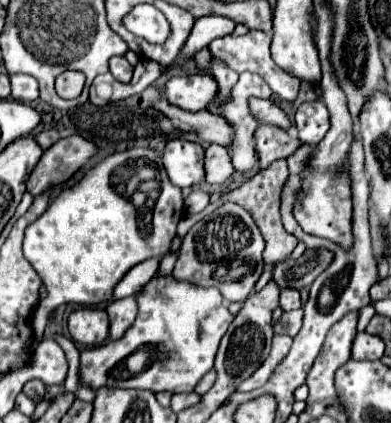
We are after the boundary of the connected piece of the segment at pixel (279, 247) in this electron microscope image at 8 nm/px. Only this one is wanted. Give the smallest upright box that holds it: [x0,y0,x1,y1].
[220,159,298,265]

